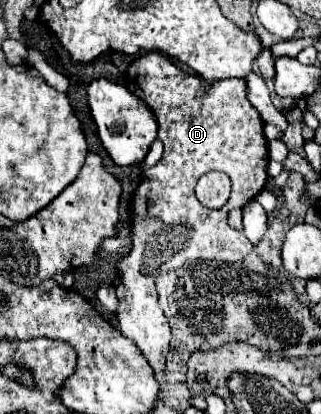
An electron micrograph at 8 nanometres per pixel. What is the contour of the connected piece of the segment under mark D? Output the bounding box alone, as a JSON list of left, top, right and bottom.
[112,51,268,373]

